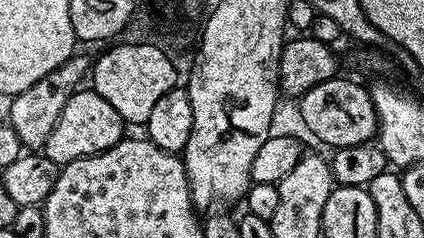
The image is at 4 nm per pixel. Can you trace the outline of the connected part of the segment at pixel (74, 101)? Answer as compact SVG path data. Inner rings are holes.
M79 88L63 104L63 112L59 116L58 123L51 130L51 136L47 136L43 153L55 162L59 167L71 164L71 160L83 160L83 156L95 156L99 152L107 152L107 148L115 148L121 139L126 137L127 124L99 96L92 88Z

